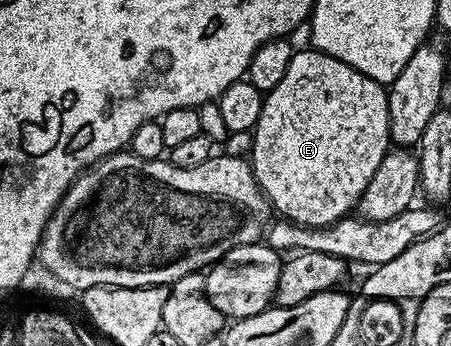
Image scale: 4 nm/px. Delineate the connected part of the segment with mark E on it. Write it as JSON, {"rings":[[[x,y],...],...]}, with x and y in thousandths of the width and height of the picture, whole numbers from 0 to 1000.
{"rings":[[[656,147],[632,225],[583,280],[579,341],[561,373],[552,471],[590,587],[630,639],[694,659],[727,659],[794,592],[805,552],[827,526],[836,480],[869,425],[858,254],[800,214],[783,191],[718,150]]]}

